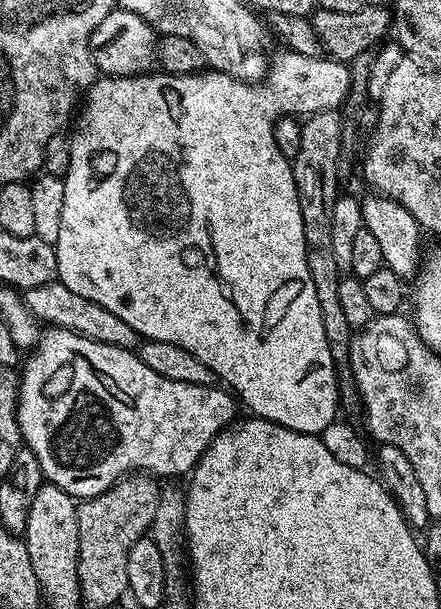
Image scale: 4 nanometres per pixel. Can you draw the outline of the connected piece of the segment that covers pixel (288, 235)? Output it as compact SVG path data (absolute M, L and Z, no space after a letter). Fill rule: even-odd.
M287 49L281 50L281 52L281 55L273 54L271 56L268 73L264 76L262 85L253 85L251 82L235 79L226 73L211 69L196 71L192 75L169 75L156 69L151 73L142 75L110 75L97 78L96 82L86 92L86 98L83 100L83 103L85 102L84 112L81 113L80 120L78 120L79 115L75 120L75 123L77 122L76 132L71 132L70 135L70 169L62 177L64 188L66 189L66 197L62 200L62 229L58 229L58 241L54 246L58 257L58 279L59 282L66 285L66 289L72 290L73 293L78 293L78 297L86 297L87 300L95 303L95 305L108 309L110 313L114 313L115 316L126 321L131 329L137 331L141 340L153 339L154 341L172 342L180 348L186 349L186 353L194 353L194 357L198 357L198 361L202 361L202 365L206 365L215 373L217 380L221 384L231 388L235 398L243 406L245 403L252 410L249 412L255 418L277 423L286 429L294 429L298 433L319 437L326 429L326 425L337 422L338 415L336 415L336 411L339 412L341 410L340 385L336 362L332 359L330 345L326 341L326 329L322 329L322 309L318 309L318 293L314 293L314 281L310 281L310 265L306 265L306 237L302 237L302 209L298 205L298 189L294 185L292 165L289 159L282 157L277 143L274 142L274 125L284 115L307 117L319 111L334 111L343 108L344 98L347 97L348 90L352 87L352 75L348 72L349 64L344 61L337 61L331 57L305 57L302 53L294 53Z

